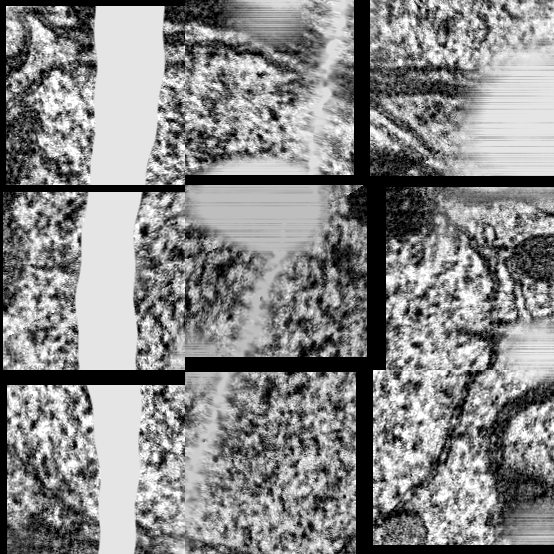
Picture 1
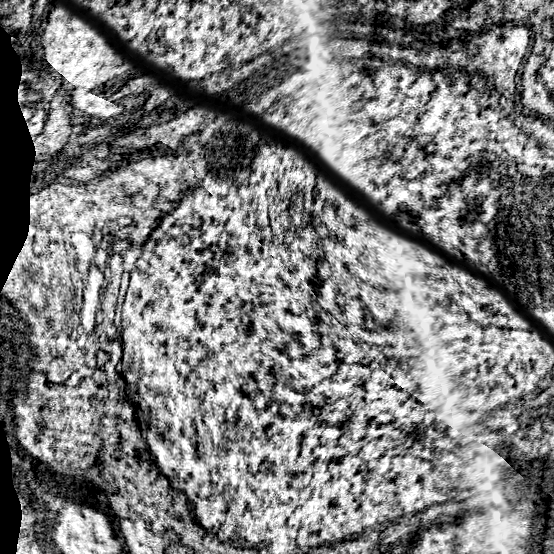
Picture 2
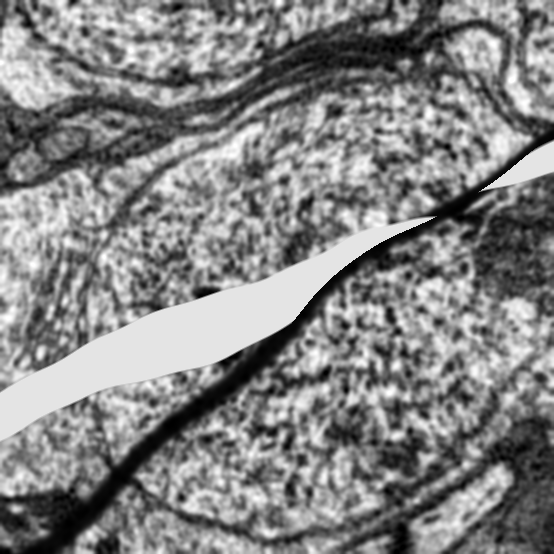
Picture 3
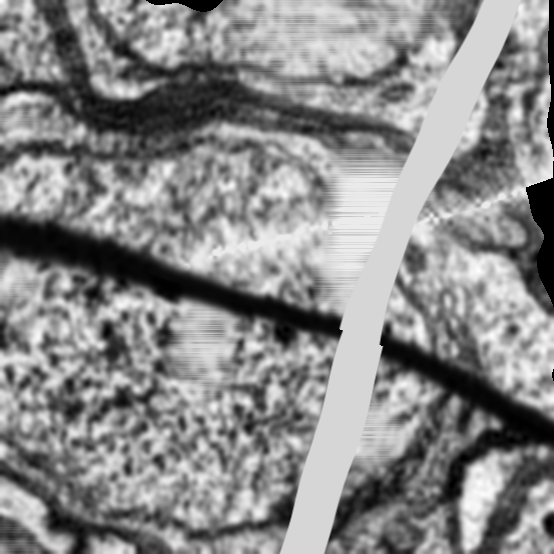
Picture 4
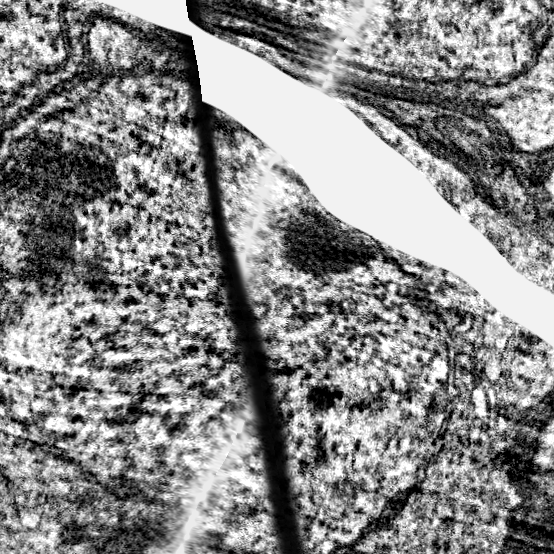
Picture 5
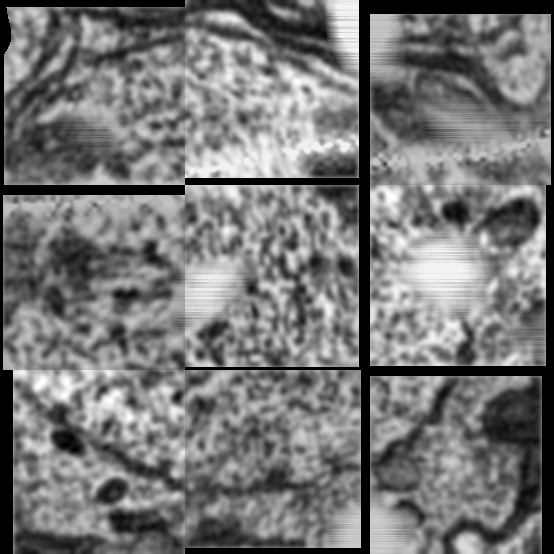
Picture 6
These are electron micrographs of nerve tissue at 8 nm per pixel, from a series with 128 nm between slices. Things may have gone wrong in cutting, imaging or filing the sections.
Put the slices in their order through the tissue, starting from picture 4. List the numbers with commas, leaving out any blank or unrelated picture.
4, 3, 2, 5, 6, 1

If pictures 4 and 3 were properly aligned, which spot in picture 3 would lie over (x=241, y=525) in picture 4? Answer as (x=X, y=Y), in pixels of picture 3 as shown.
(x=221, y=521)

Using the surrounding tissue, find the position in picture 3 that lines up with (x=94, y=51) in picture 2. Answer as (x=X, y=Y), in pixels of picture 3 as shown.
(x=33, y=74)

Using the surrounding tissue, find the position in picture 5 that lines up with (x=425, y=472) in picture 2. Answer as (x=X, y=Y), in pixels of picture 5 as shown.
(x=178, y=466)

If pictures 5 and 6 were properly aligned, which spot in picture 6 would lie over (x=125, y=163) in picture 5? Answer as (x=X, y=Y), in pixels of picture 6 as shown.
(x=131, y=129)

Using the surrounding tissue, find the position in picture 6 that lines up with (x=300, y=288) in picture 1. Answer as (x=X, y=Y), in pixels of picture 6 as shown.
(x=292, y=253)

